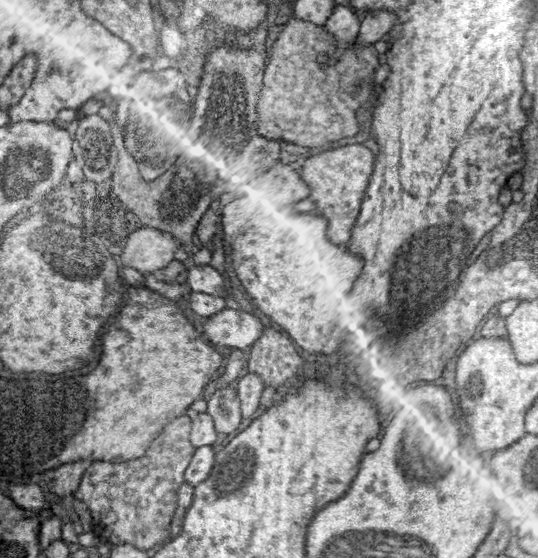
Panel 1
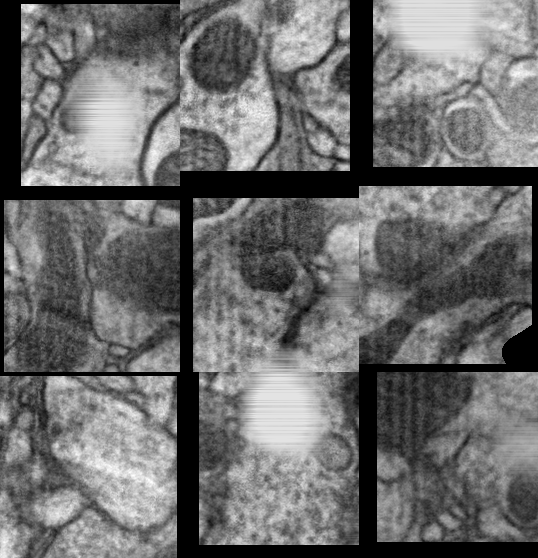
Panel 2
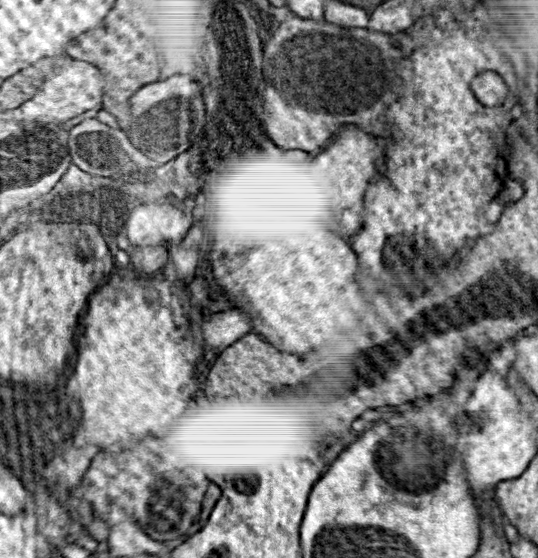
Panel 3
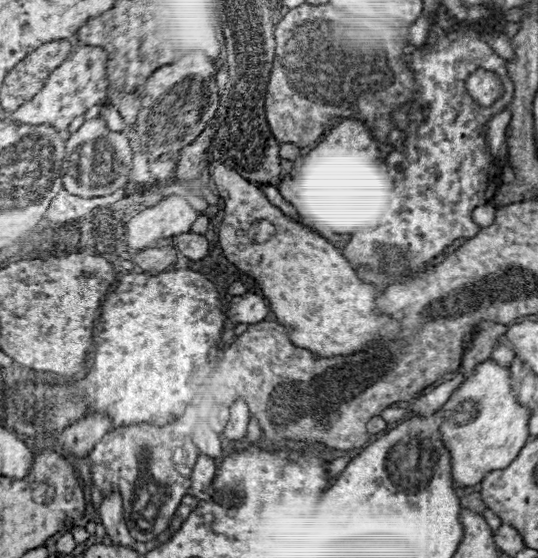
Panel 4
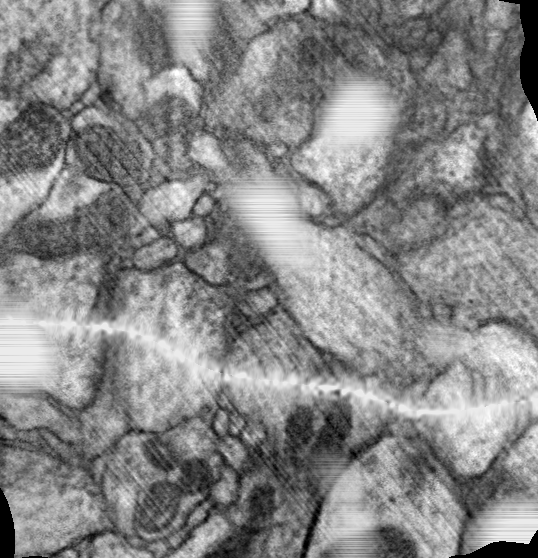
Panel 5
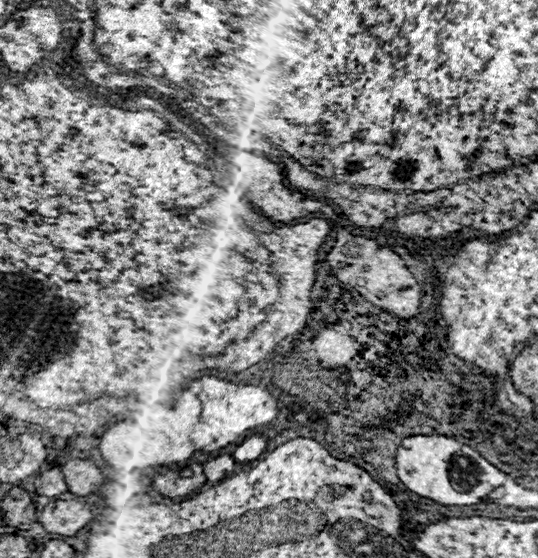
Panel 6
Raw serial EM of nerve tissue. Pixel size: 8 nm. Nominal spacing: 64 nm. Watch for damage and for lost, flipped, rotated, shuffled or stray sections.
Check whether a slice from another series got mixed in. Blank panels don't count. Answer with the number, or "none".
6

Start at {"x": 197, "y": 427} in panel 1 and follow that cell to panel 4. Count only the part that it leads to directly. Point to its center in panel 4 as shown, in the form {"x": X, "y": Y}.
{"x": 204, "y": 438}

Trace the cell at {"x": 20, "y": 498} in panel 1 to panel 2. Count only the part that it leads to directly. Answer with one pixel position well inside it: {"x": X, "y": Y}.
{"x": 384, "y": 465}

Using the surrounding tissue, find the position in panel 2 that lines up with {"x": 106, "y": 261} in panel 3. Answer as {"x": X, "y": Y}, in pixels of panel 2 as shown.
{"x": 307, "y": 283}

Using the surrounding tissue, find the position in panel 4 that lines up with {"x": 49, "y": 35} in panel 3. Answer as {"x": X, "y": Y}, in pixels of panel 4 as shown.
{"x": 55, "y": 18}

